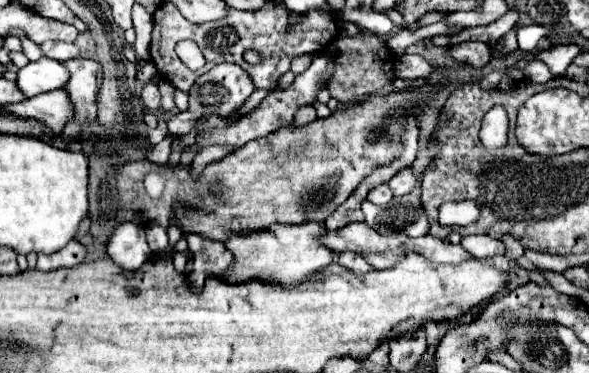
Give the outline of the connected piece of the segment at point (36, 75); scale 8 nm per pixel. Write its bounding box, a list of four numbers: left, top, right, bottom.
[16,57,70,97]

